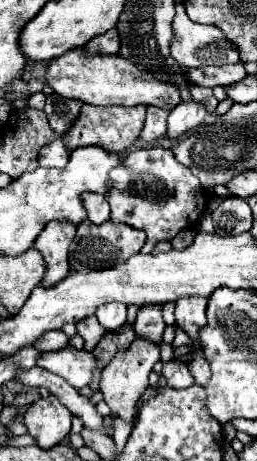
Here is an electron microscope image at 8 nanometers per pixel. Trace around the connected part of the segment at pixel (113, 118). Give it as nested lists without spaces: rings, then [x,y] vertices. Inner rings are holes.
[[[83,104],[81,116],[77,116],[77,120],[69,128],[69,132],[65,132],[65,136],[63,136],[65,148],[75,150],[75,148],[81,148],[81,146],[99,146],[99,148],[103,148],[111,154],[121,154],[129,146],[133,146],[133,142],[139,138],[143,122],[145,122],[145,108],[147,106],[137,106],[137,108],[105,106],[105,108],[97,108],[97,106]]]

